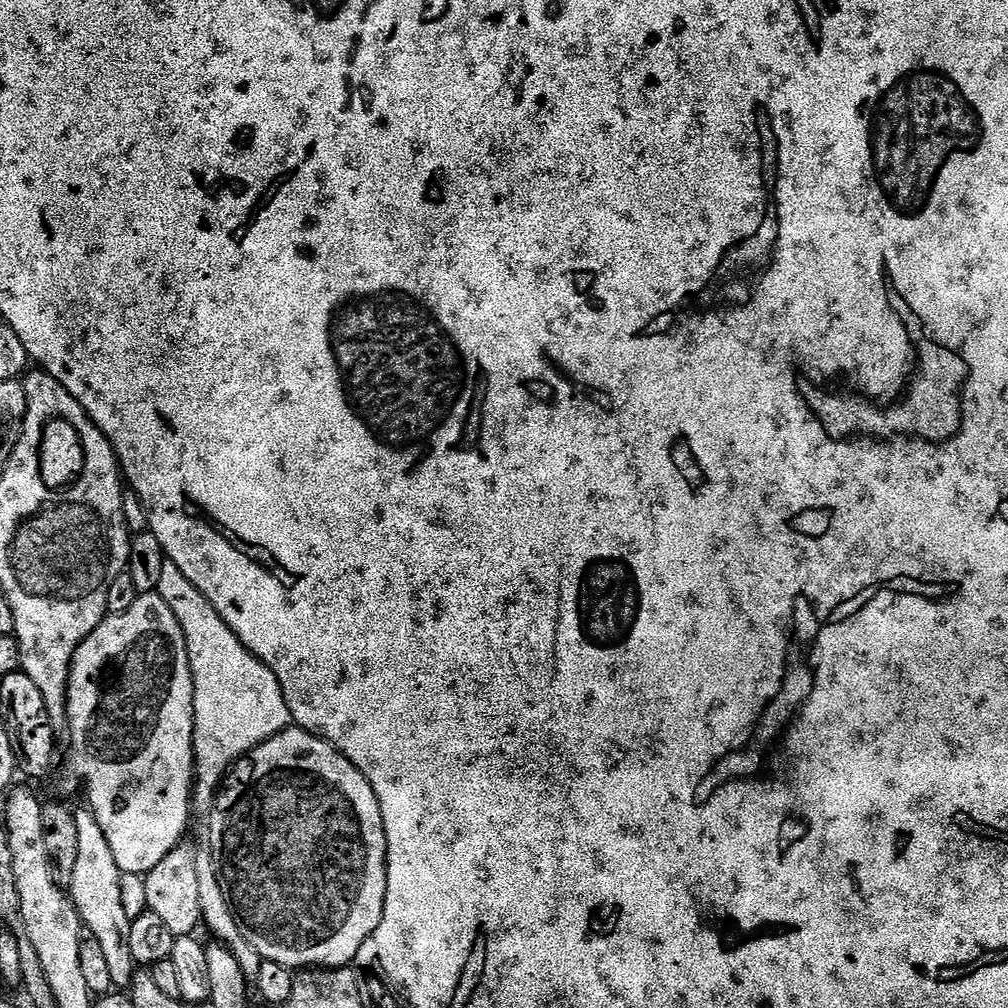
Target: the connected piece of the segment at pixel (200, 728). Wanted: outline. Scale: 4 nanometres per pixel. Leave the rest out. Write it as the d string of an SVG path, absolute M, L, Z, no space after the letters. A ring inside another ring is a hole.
M165 563L156 592L174 610L186 638L190 670L194 682L194 808L197 813L211 813L216 797L233 764L252 752L271 736L277 736L292 724L284 691L278 678L226 626L218 610L178 570Z

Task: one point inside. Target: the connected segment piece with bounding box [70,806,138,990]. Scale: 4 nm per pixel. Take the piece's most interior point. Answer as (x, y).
(96, 890)

